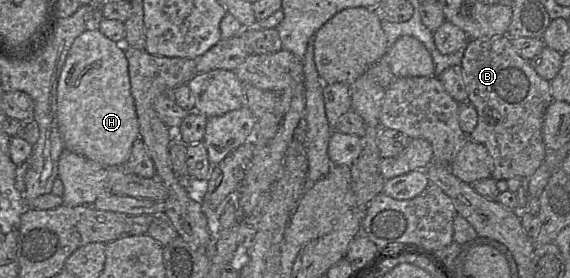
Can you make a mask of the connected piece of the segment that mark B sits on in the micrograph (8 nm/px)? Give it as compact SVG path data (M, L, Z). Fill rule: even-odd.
M498 36L490 39L469 39L461 67L464 73L468 99L476 108L478 122L469 138L483 144L493 159L492 177L508 180L512 177L530 178L547 155L542 137L544 114L553 101L551 81L542 79L530 65L530 60L521 57L513 48L511 37Z

